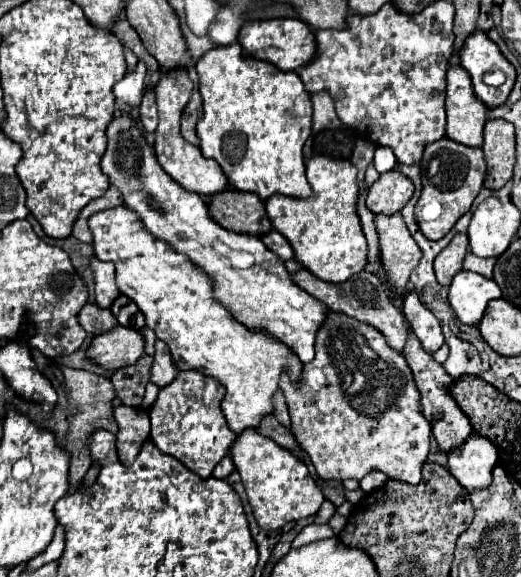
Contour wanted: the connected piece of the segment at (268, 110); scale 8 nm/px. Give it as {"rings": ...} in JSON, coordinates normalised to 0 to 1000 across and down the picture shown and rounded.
{"rings":[[[445,75],[438,81],[411,81],[399,92],[392,92],[376,106],[376,127],[392,189],[392,199],[376,213],[388,269],[418,279],[438,314],[457,331],[480,331],[503,345],[514,345],[526,334],[576,345],[595,341],[599,324],[583,303],[582,255],[599,227],[599,182],[576,130],[564,123],[537,123],[522,109],[468,95],[461,75]]]}

